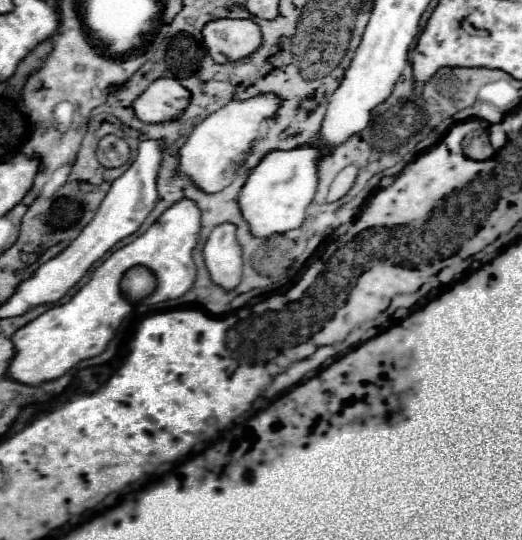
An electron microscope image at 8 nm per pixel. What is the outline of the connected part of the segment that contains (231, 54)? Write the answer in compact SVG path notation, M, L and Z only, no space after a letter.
M219 18L203 28L203 44L215 62L233 62L261 46L261 30L253 20Z

